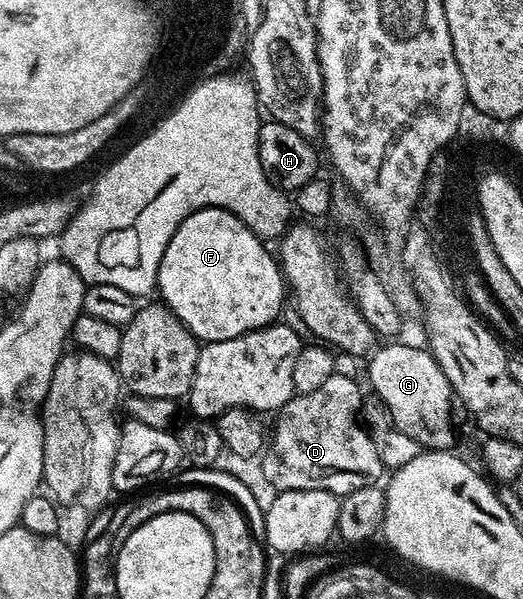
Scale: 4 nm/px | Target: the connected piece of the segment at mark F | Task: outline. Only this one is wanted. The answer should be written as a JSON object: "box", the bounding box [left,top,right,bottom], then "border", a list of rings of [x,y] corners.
{"box":[156,206,286,344],"border":[[[207,206],[186,216],[162,254],[156,280],[159,301],[204,344],[273,325],[286,302],[286,283],[279,261],[264,246],[229,210]]]}

